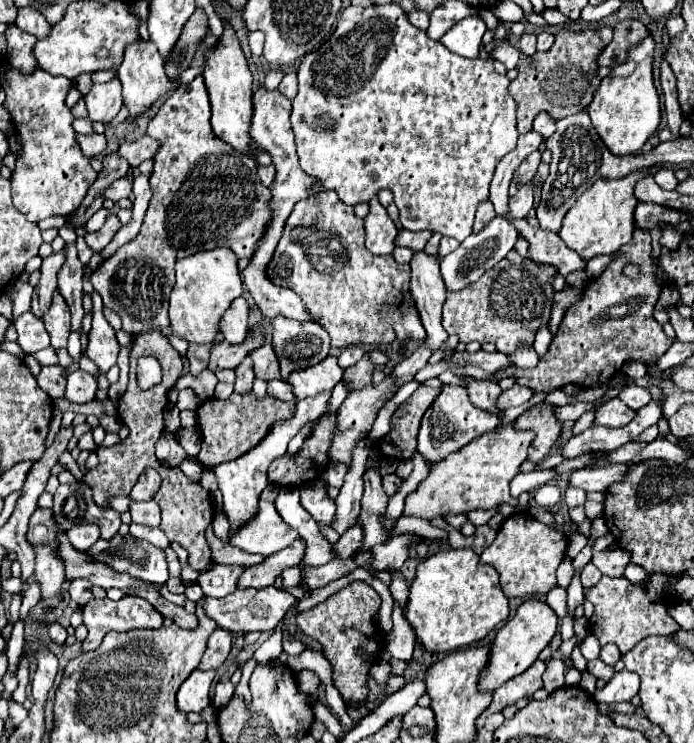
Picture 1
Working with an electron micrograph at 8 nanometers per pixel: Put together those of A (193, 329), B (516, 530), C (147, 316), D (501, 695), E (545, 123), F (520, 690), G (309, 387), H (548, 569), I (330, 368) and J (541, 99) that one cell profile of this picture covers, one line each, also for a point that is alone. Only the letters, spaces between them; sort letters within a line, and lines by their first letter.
A
B H
C
D F
E
G I
J

